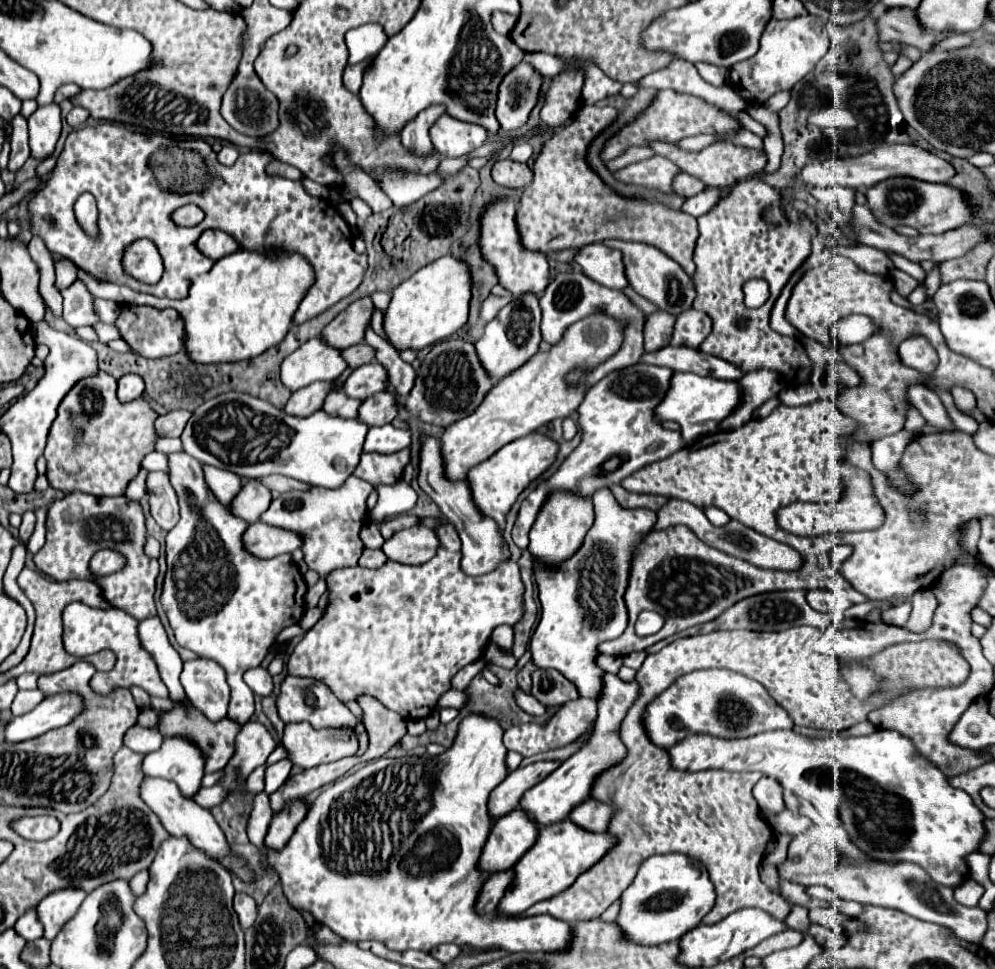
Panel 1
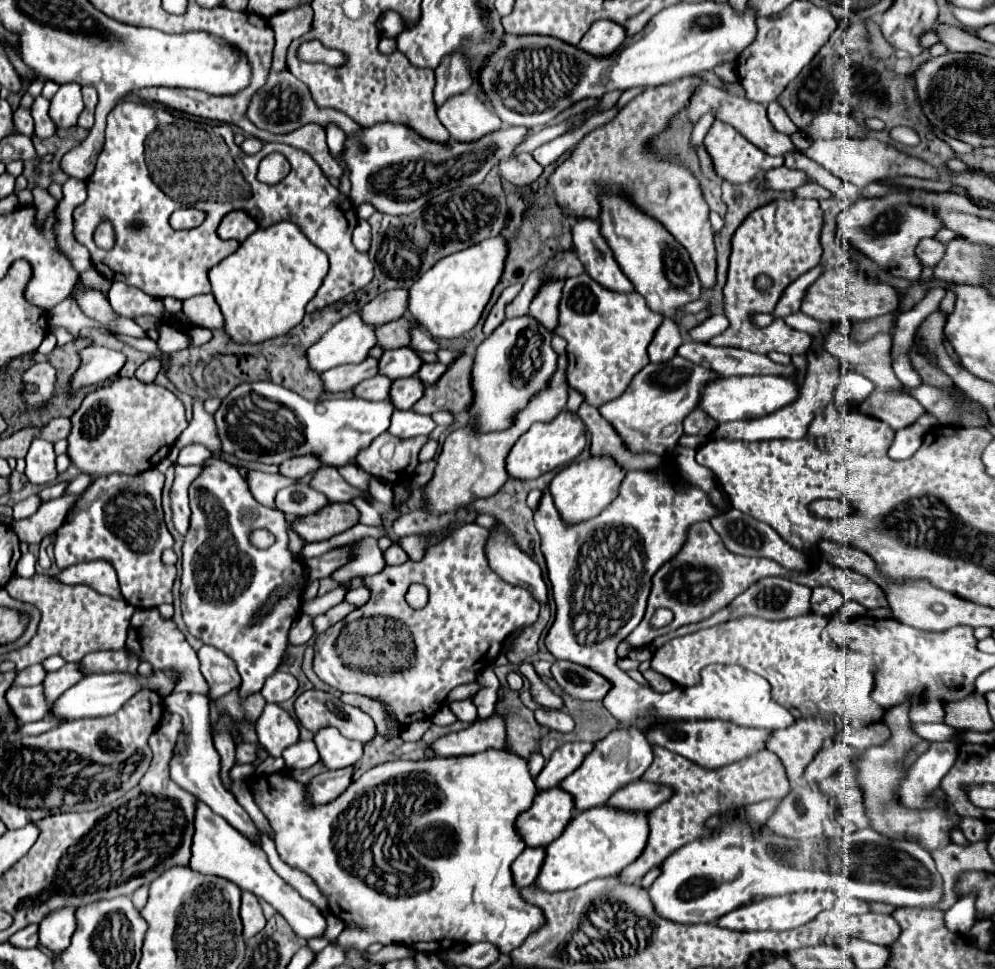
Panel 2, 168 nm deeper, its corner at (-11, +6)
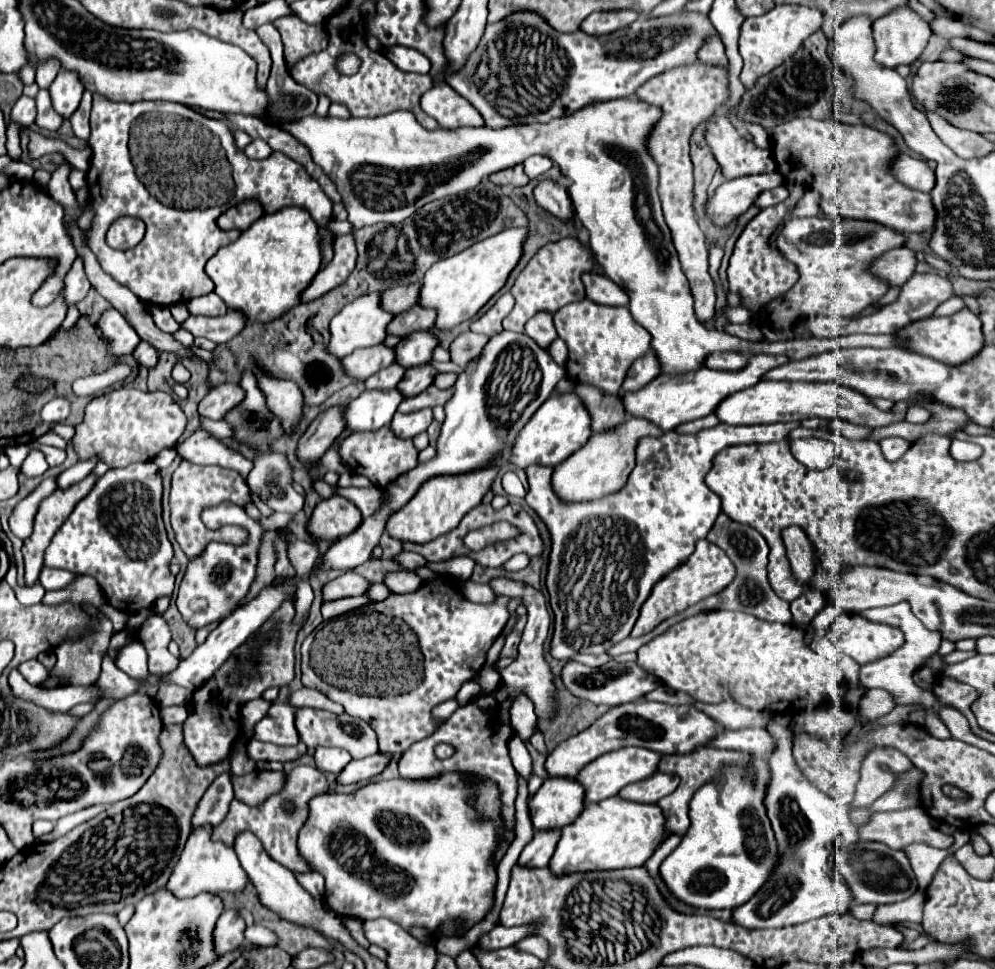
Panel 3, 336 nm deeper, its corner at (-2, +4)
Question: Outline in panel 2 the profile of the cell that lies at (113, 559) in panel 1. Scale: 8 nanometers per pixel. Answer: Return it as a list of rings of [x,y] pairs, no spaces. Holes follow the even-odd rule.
[[[94,560],[94,562],[84,562],[76,564],[72,568],[62,570],[56,574],[58,580],[64,584],[88,584],[100,594],[108,594],[112,598],[120,598],[120,586],[116,580],[116,570],[108,560]]]

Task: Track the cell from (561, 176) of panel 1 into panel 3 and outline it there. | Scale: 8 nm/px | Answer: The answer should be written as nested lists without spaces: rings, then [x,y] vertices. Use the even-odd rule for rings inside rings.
[[[697,60],[691,66],[677,66],[675,70],[657,74],[635,92],[639,100],[661,106],[663,110],[663,118],[653,128],[653,134],[649,138],[649,152],[659,164],[658,195],[662,211],[673,234],[673,244],[679,254],[681,270],[687,276],[691,294],[695,298],[695,316],[701,324],[711,322],[711,318],[715,316],[715,286],[709,276],[707,264],[709,250],[705,244],[705,236],[695,220],[693,210],[693,166],[689,160],[689,138],[699,124],[707,122],[715,114],[715,110],[727,102],[729,98],[727,74],[729,70],[725,66],[711,66]]]

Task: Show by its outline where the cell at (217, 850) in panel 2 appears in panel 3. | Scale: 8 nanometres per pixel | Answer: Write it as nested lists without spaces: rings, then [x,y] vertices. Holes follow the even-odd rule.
[[[203,826],[195,832],[191,832],[187,846],[177,862],[177,866],[171,872],[169,882],[165,884],[171,894],[177,894],[179,898],[191,898],[201,892],[219,892],[219,890],[229,890],[229,892],[239,892],[247,884],[247,874],[239,866],[239,860],[231,848],[227,848],[223,842],[211,842],[211,826]]]

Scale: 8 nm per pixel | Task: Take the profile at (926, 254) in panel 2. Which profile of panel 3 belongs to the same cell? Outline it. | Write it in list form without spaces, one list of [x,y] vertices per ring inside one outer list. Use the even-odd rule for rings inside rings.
[[[901,246],[875,258],[875,262],[869,266],[869,272],[879,276],[879,280],[885,280],[889,288],[903,286],[913,276],[915,262],[915,252]]]

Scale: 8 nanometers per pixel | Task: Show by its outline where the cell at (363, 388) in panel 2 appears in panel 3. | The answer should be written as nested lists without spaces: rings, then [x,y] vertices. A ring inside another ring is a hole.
[[[395,362],[395,364],[391,364],[391,366],[379,370],[379,372],[373,374],[371,378],[367,378],[367,380],[365,380],[365,388],[391,390],[391,388],[395,388],[395,386],[401,382],[403,374],[405,374],[405,368]]]

